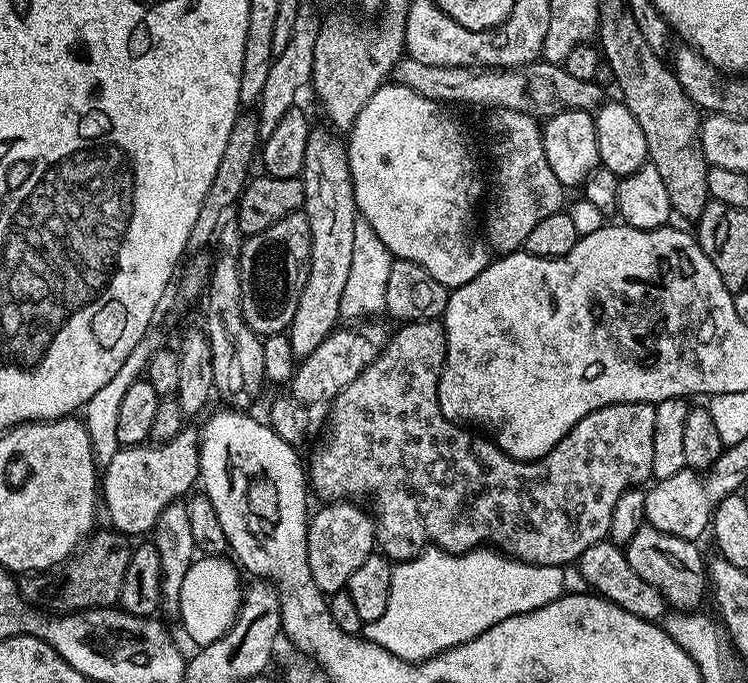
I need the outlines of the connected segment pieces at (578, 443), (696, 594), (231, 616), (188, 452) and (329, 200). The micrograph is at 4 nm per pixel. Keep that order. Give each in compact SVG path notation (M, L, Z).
M422 320L419 322L408 322L405 323L397 333L394 332L391 340L389 341L387 347L384 348L384 353L379 356L376 361L370 365L366 371L362 374L358 374L358 378L354 382L350 382L350 386L346 386L346 390L342 390L336 396L335 400L331 401L330 409L332 408L332 437L328 440L328 445L321 450L320 454L316 458L314 468L312 470L312 482L310 478L310 486L316 490L317 494L321 496L321 501L324 502L340 502L345 498L352 498L355 492L372 492L372 496L376 499L376 512L375 515L378 517L376 520L376 543L378 545L379 551L383 555L387 556L389 561L399 562L402 560L410 560L412 557L419 555L421 552L425 551L429 546L435 546L437 548L442 548L446 552L455 552L457 554L462 552L473 551L485 542L492 542L488 540L497 540L500 545L505 549L508 549L511 553L514 553L519 559L527 560L534 564L555 564L557 566L568 566L568 563L579 561L580 556L585 552L590 546L594 546L599 540L605 539L608 536L608 531L610 530L610 518L614 514L614 502L618 502L618 498L622 498L622 494L630 486L630 482L644 482L640 480L648 480L652 474L652 458L654 456L654 414L656 413L655 407L651 404L608 404L605 408L599 408L594 410L590 414L586 414L586 418L582 418L577 422L563 438L561 438L558 443L546 453L545 456L540 457L538 460L515 460L513 456L508 456L503 450L501 450L496 443L491 439L485 438L483 435L477 434L475 431L469 430L467 427L461 426L451 420L447 420L442 414L442 410L438 406L438 398L436 397L436 382L440 375L440 371L444 368L444 355L446 354L446 338L444 337L444 326L443 323L437 322L435 320Z
M645 522L626 541L624 556L638 578L646 578L650 586L663 592L667 603L676 610L696 610L706 598L705 563L700 562L700 552L691 540L671 536Z
M215 557L193 559L190 570L186 570L182 578L178 605L180 624L196 646L222 638L222 634L226 634L226 630L230 630L236 620L236 612L242 599L242 583L240 584L239 578L236 577L237 569L231 563L228 565L224 562L226 561Z
M182 431L164 444L145 442L139 446L121 447L102 472L102 504L103 507L104 504L108 507L111 527L128 538L140 536L143 532L151 533L165 510L172 504L183 501L189 495L187 492L192 487L197 487L199 474L200 448L195 431Z
M309 131L306 142L306 162L302 173L302 211L310 222L312 261L302 298L298 298L298 310L294 310L294 318L286 332L296 358L309 356L314 350L318 350L318 346L322 346L324 339L337 327L341 319L342 290L346 290L350 258L354 258L354 222L358 213L352 175L348 169L348 153L343 147L335 148L332 145L333 133L328 132Z

